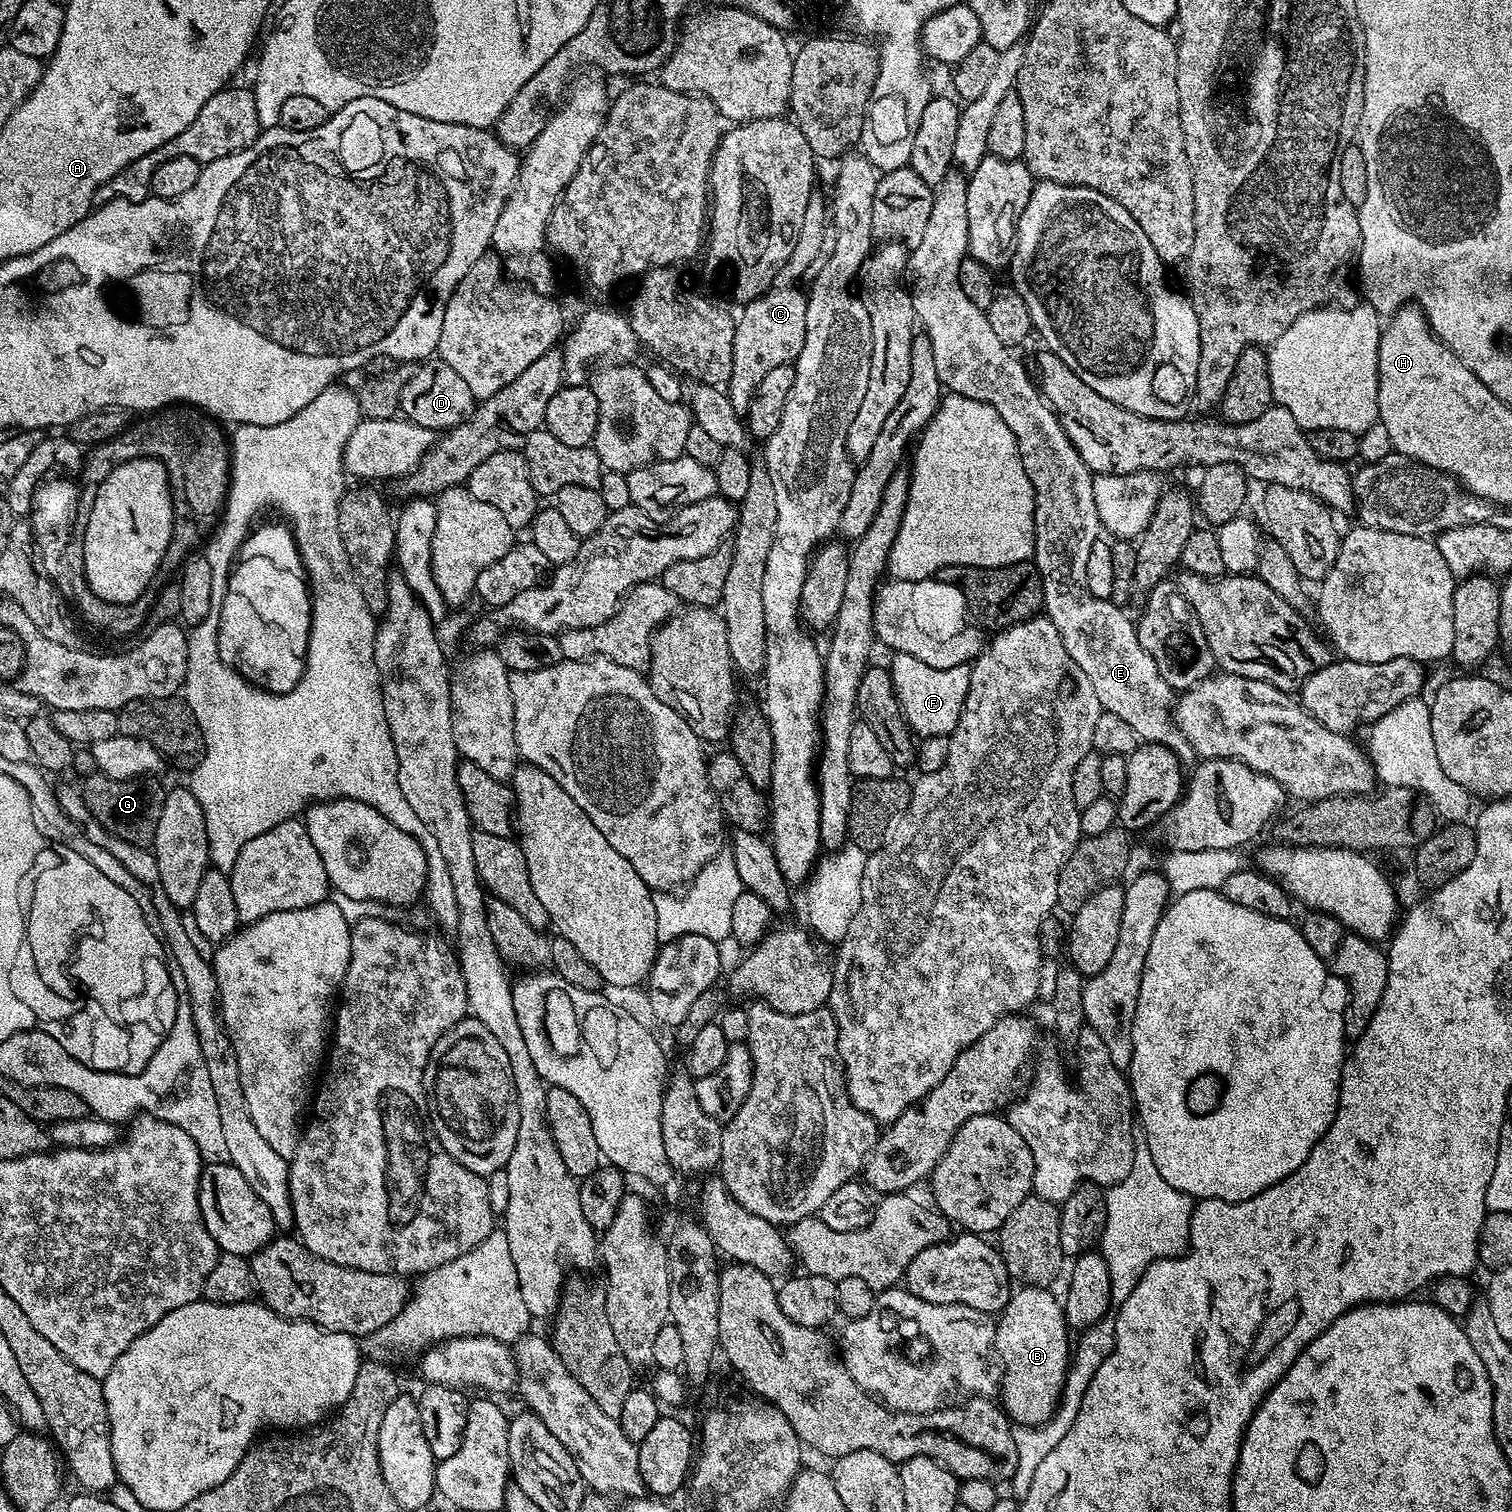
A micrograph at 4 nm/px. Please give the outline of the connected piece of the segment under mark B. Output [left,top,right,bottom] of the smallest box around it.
[994,1286,1070,1428]

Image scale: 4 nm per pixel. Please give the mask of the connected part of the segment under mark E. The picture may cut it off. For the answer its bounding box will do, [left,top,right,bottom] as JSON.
[906,170,1192,757]

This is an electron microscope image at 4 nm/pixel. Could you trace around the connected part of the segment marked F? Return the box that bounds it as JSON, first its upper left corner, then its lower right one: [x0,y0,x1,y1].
[890,652,971,738]

